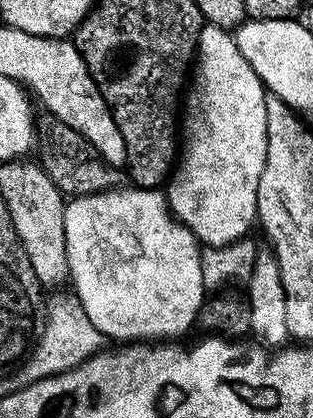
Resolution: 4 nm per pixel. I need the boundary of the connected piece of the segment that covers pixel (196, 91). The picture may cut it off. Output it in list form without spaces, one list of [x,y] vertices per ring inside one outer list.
[[[204,25],[193,63],[193,77],[181,110],[181,153],[165,186],[167,207],[204,247],[229,245],[244,237],[251,225],[256,225],[257,184],[267,155],[267,97],[262,80],[253,72],[245,56],[241,56],[234,37],[217,25]]]

